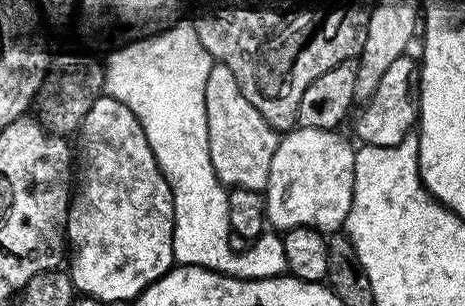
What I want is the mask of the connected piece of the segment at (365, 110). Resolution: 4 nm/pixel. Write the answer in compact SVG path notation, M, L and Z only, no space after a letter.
M411 53L398 56L390 68L378 80L374 96L370 96L362 108L354 114L356 134L365 146L393 146L404 139L417 125L420 117L420 67Z

